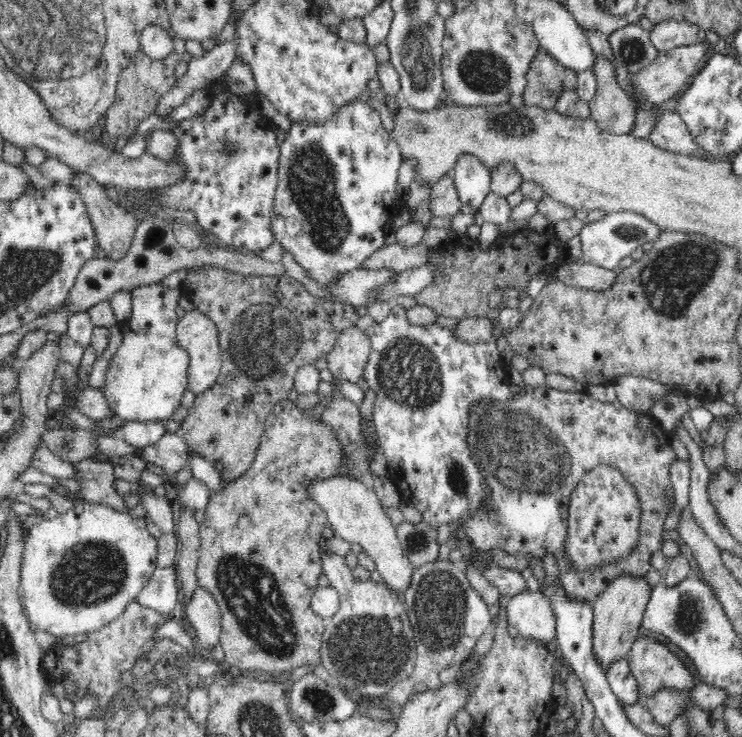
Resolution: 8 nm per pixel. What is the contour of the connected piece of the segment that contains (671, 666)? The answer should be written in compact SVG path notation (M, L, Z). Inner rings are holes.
M638 638L636 642L633 642L626 659L632 676L638 681L641 701L645 701L646 698L660 689L668 688L685 691L696 685L693 683L688 669L684 666L684 659L679 652L675 651L665 641L658 644L658 642L650 642L648 638Z

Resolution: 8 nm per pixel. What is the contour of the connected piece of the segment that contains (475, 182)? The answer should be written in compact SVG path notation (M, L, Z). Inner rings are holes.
M464 152L457 158L452 173L461 204L469 204L478 211L490 192L491 171L476 155Z

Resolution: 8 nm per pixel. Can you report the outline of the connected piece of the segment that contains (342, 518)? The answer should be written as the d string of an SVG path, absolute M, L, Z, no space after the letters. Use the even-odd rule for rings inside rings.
M348 476L314 480L307 488L315 502L324 509L333 532L350 543L360 544L364 553L374 560L375 569L378 570L388 588L402 598L415 568L406 559L404 549L397 537L396 527L386 515L386 508L382 506L375 490L368 488L358 479Z

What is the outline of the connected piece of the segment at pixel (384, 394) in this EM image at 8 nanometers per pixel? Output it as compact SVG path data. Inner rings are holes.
M391 304L390 314L380 323L374 323L366 331L369 340L371 341L371 352L369 360L363 370L363 378L366 380L369 388L376 393L376 399L374 400L374 412L373 422L379 438L379 444L383 448L384 456L387 460L388 477L390 477L398 487L401 494L401 502L406 505L412 505L420 514L424 521L428 521L432 527L439 529L442 524L447 527L448 537L458 538L460 540L461 531L459 530L459 518L468 511L473 511L479 500L485 495L487 491L487 483L484 483L483 476L481 476L482 470L479 465L471 458L469 450L467 450L467 435L469 433L469 404L473 403L478 397L494 397L496 400L510 400L514 398L510 393L510 379L509 370L506 370L500 356L498 354L498 348L494 341L480 343L461 340L460 336L456 336L455 330L450 330L448 324L411 324L407 317L407 310L398 306L397 304ZM449 522L456 522L457 528L449 529Z

